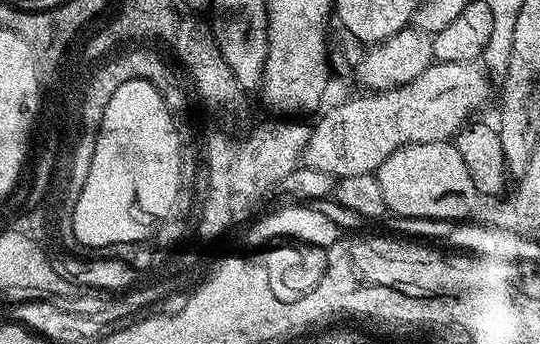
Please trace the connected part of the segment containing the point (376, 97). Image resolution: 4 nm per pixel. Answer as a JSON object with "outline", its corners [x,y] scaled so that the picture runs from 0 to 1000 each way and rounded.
{"outline":[[[800,183],[763,241],[748,241],[731,259],[685,265],[678,282],[656,282],[620,317],[611,317],[589,355],[580,355],[574,401],[559,442],[557,477],[578,497],[600,497],[620,520],[644,509],[698,506],[704,474],[750,422],[763,416],[807,416],[833,410],[870,340],[907,282],[909,227],[891,186],[867,183]]]}

